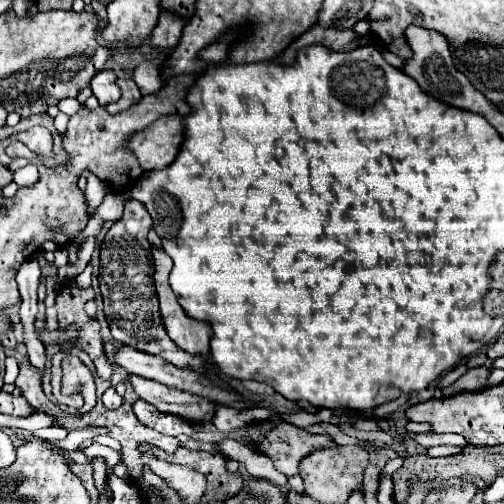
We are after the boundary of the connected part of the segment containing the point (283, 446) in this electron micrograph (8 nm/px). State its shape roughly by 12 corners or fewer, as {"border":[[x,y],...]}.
{"border":[[271,418],[277,428],[255,444],[285,476],[313,448],[335,446],[321,434]]}

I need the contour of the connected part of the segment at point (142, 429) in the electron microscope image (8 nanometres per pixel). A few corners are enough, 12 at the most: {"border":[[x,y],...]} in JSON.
{"border":[[131,406],[63,416],[71,430],[109,428],[123,446],[131,480],[141,478],[141,442],[175,452],[177,438],[141,426]]}

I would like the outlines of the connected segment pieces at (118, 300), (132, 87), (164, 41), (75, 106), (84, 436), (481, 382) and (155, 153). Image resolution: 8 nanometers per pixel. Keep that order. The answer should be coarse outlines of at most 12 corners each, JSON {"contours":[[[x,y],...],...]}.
{"contours":[[[127,202],[101,246],[99,288],[125,346],[207,372],[163,332],[149,212]],[[119,78],[121,98],[107,106],[111,114],[123,112],[141,100],[133,78]],[[161,12],[151,46],[173,50],[181,38],[183,18]],[[65,98],[57,104],[63,114],[73,116],[81,108],[77,98]],[[104,428],[78,429],[65,439],[53,441],[62,449],[75,451],[85,440],[107,433]],[[471,368],[443,388],[443,396],[485,388],[489,370]],[[161,116],[125,146],[141,168],[167,168],[183,142],[179,116]]]}

